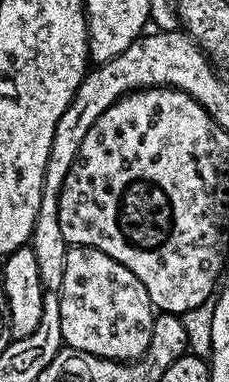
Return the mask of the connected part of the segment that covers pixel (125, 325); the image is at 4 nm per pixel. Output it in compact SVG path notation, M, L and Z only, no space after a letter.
M69 247L59 297L64 346L104 359L136 361L149 347L154 314L155 308L147 289L143 289L143 281L131 269L94 247Z

